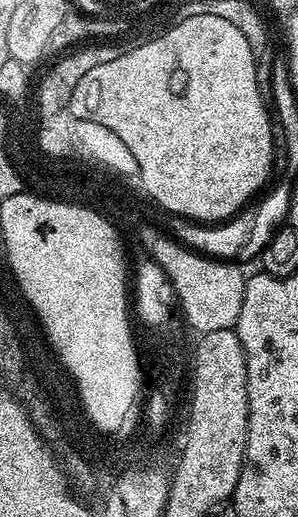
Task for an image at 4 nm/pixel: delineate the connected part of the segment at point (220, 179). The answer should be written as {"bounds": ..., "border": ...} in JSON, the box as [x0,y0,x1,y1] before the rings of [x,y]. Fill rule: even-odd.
{"bounds":[72,22,272,224],"border":[[[195,22],[180,26],[180,29],[172,31],[159,42],[153,42],[152,48],[136,50],[135,56],[120,60],[121,64],[103,66],[102,72],[88,74],[87,80],[80,82],[80,90],[76,90],[76,102],[72,102],[72,110],[76,110],[80,118],[96,118],[96,122],[111,124],[112,130],[116,130],[116,134],[120,134],[120,138],[124,138],[128,146],[134,147],[136,154],[142,156],[144,179],[148,182],[147,197],[152,197],[162,209],[169,210],[181,219],[199,220],[204,224],[216,224],[239,214],[265,189],[264,181],[272,170],[272,126],[268,123],[270,110],[268,106],[264,107],[265,95],[256,89],[256,82],[252,82],[256,75],[254,52],[250,52],[250,48],[240,39],[240,34],[232,31],[232,26],[217,22]]]}

